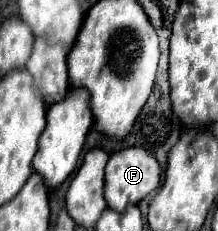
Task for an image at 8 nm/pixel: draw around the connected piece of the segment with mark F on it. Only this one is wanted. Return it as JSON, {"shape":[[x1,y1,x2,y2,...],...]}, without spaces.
{"shape":[[132,146,132,148,124,148,120,152,114,152,110,156,110,160,106,164,106,186,104,186,104,198,108,202,108,208,112,208,116,212,124,212,124,208,128,204,138,204,158,186,160,186,160,166,150,150]]}

